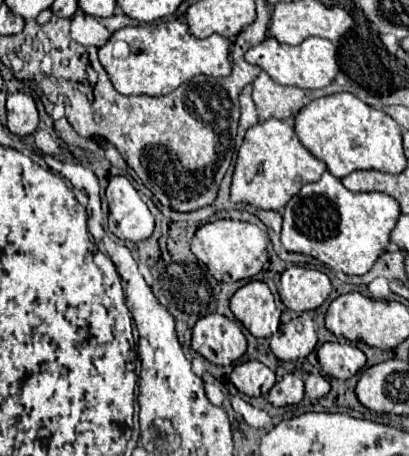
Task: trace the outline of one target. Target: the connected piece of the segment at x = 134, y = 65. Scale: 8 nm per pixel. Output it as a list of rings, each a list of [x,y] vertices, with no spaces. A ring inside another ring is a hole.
[[[180,20],[160,22],[156,26],[136,26],[122,28],[112,34],[106,46],[100,48],[98,56],[102,66],[106,68],[110,82],[120,94],[126,96],[164,96],[176,90],[180,84],[188,82],[194,76],[228,76],[232,72],[230,60],[232,42],[226,36],[212,34],[204,40],[190,34],[188,26]],[[116,40],[124,40],[130,46],[130,54],[126,58],[116,58],[112,54],[112,46]]]

